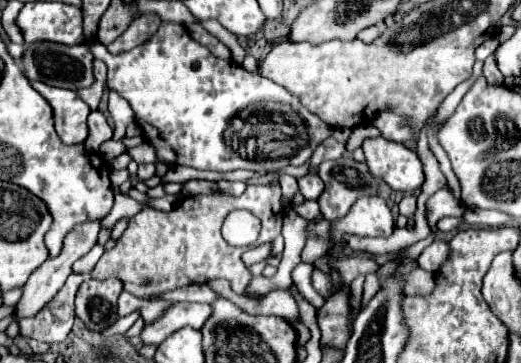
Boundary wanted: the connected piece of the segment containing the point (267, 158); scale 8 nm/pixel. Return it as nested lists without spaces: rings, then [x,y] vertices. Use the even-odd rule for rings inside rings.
[[[161,23],[157,33],[137,49],[129,53],[111,55],[106,46],[99,42],[85,41],[91,45],[91,53],[96,59],[107,63],[107,85],[115,89],[121,97],[131,103],[135,111],[137,125],[143,129],[145,141],[149,141],[157,151],[157,161],[169,167],[183,161],[185,167],[203,171],[279,171],[287,165],[303,165],[309,161],[317,145],[321,145],[333,129],[321,121],[287,89],[273,83],[259,73],[251,73],[237,65],[235,61],[215,57],[207,47],[199,45],[187,31],[173,23]]]

